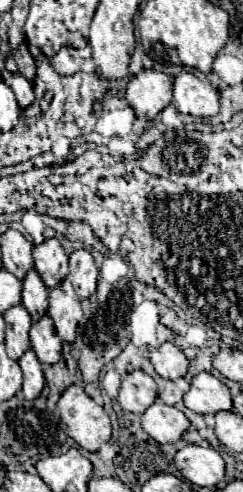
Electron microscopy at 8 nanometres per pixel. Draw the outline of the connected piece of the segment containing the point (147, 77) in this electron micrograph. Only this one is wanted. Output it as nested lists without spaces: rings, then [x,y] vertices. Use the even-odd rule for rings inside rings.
[[[143,70],[131,78],[125,96],[137,118],[153,120],[171,104],[173,78],[157,70]]]

